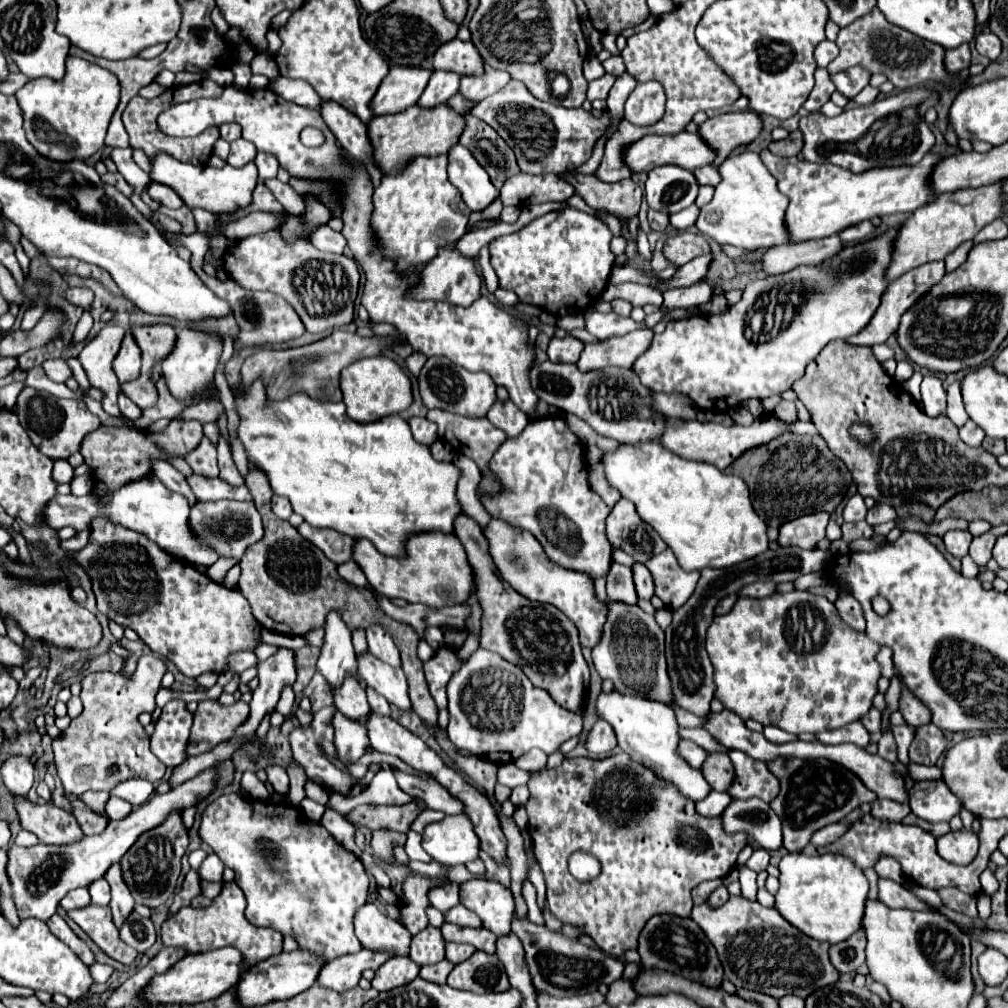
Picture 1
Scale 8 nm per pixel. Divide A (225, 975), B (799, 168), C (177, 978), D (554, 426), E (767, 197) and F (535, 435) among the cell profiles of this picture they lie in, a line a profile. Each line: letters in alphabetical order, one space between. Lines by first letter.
A C
B
D F
E

